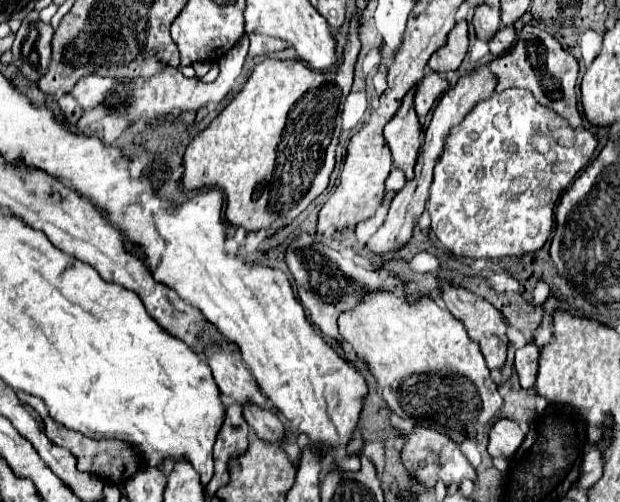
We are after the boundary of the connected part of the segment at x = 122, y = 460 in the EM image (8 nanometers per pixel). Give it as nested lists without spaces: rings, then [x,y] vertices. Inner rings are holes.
[[[19,393],[19,399],[21,399],[23,403],[27,403],[29,407],[33,407],[33,409],[41,415],[41,419],[43,419],[43,423],[45,423],[45,435],[47,435],[55,445],[61,445],[61,447],[69,449],[69,451],[77,457],[77,469],[79,469],[79,471],[93,473],[93,475],[97,475],[97,477],[99,477],[101,481],[105,481],[105,483],[123,485],[123,483],[127,483],[135,473],[139,473],[141,469],[147,467],[147,465],[145,465],[147,461],[145,461],[145,457],[141,455],[141,449],[139,449],[139,447],[135,447],[135,445],[131,445],[131,443],[127,443],[127,441],[117,441],[117,439],[103,439],[103,441],[89,439],[89,437],[85,437],[85,435],[77,433],[77,431],[71,431],[71,429],[63,427],[61,423],[53,421],[51,415],[49,415],[49,411],[47,411],[47,407],[45,407],[45,403],[43,403],[43,399],[39,399],[39,397],[35,397],[35,395],[29,395],[29,393]]]

